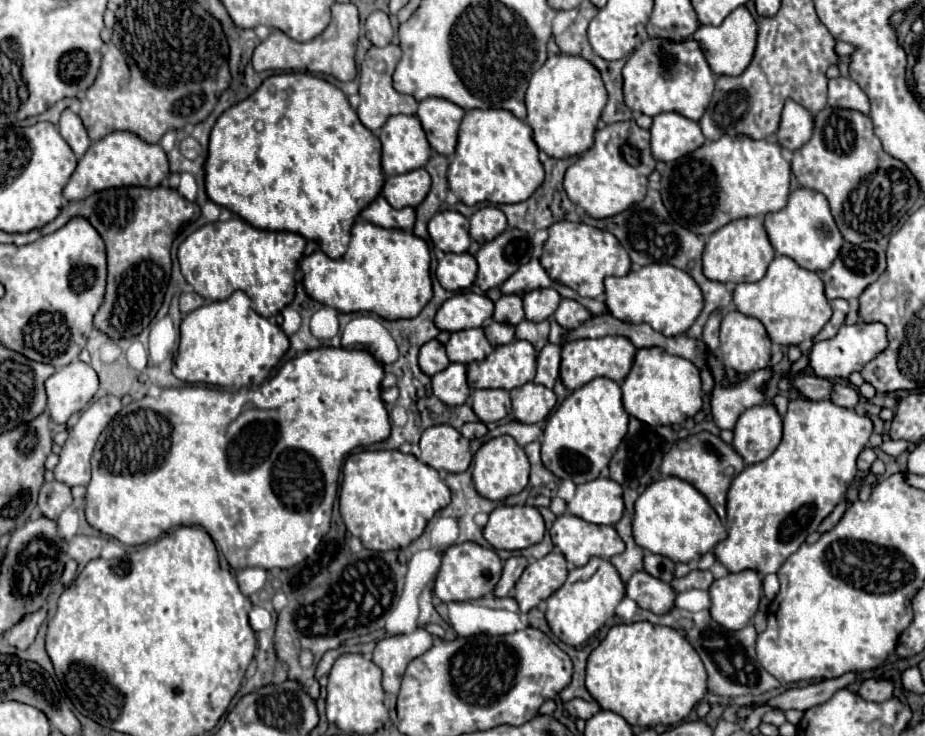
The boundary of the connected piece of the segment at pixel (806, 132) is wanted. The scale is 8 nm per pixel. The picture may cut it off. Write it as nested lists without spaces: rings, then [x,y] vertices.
[[[789,100],[783,110],[781,126],[775,134],[777,142],[787,150],[797,150],[813,136],[813,114],[801,104]]]

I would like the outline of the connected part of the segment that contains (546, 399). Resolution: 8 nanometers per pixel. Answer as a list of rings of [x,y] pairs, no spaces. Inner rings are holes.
[[[527,382],[521,388],[511,390],[511,402],[513,402],[513,414],[521,424],[537,424],[547,418],[547,414],[555,406],[555,392],[535,384]]]

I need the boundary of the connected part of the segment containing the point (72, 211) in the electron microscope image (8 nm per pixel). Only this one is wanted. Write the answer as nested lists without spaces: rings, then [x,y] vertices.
[[[123,186],[95,192],[79,202],[67,202],[61,216],[43,228],[49,234],[73,216],[85,216],[107,244],[107,292],[105,302],[95,314],[95,328],[103,330],[111,338],[137,336],[155,318],[167,282],[171,276],[171,244],[183,222],[199,218],[199,206],[185,200],[175,188],[169,186]]]

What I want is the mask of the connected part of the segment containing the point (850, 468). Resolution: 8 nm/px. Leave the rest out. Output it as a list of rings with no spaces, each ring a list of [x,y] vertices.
[[[797,398],[789,402],[789,410],[783,418],[783,440],[777,450],[763,462],[747,466],[737,474],[727,492],[727,538],[715,546],[715,558],[729,572],[753,570],[759,574],[777,572],[779,566],[791,556],[805,538],[817,530],[823,518],[831,514],[837,502],[845,496],[849,484],[857,474],[855,460],[867,446],[873,424],[867,416],[859,416],[851,408],[841,408],[831,400],[811,402]]]

